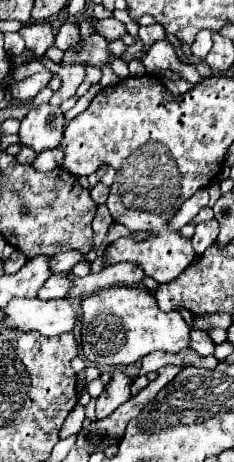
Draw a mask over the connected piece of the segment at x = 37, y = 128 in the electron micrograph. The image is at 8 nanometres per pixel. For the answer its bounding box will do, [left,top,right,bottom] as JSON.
[21,105,65,151]

